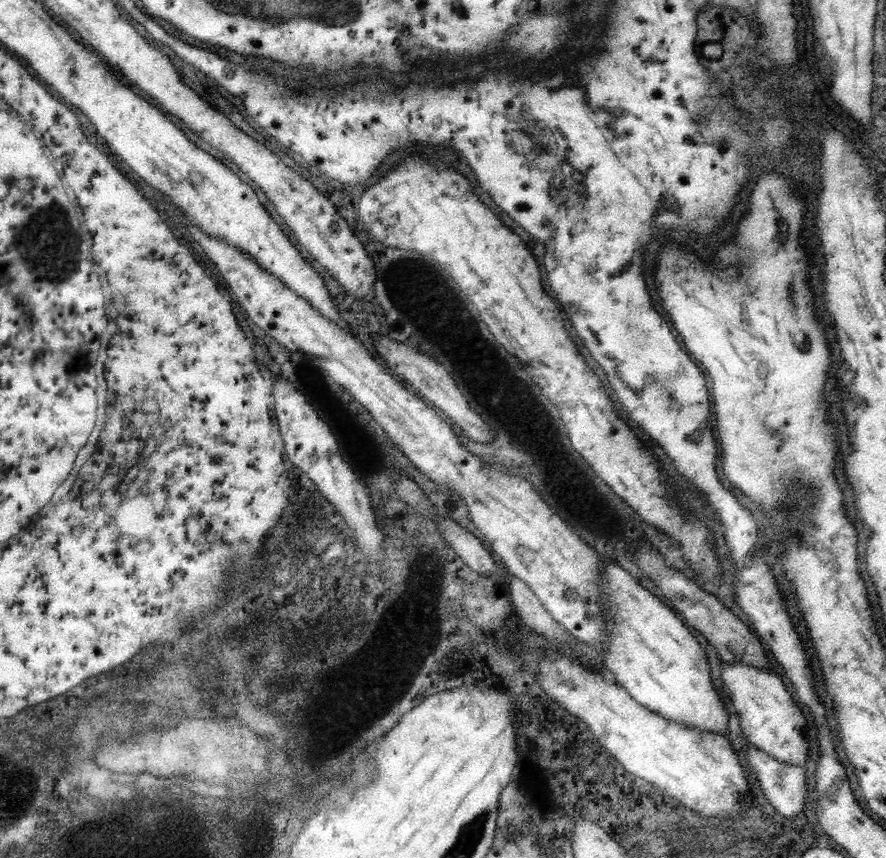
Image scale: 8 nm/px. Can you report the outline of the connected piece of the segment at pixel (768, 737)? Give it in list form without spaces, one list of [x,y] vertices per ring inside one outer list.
[[[721,663],[720,674],[723,690],[737,712],[741,732],[747,741],[780,762],[803,768],[808,746],[805,716],[791,699],[779,676],[771,669],[745,663]]]

